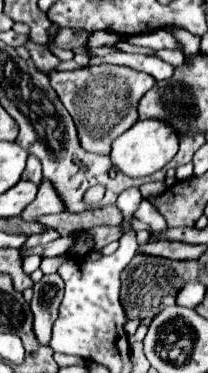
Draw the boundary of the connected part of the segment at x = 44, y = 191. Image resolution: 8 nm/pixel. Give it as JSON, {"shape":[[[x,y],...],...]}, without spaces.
{"shape":[[[44,180],[40,184],[40,190],[38,190],[36,200],[20,216],[22,216],[22,220],[36,222],[40,216],[58,214],[62,210],[64,210],[64,206],[60,204],[60,198],[56,196],[56,192],[52,192],[52,184],[48,184],[48,180]]]}

